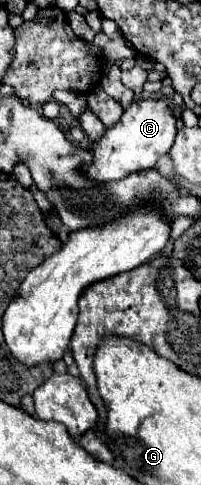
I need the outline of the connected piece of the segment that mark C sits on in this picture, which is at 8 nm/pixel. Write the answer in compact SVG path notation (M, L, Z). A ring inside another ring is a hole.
M134 100L122 114L122 118L104 130L104 134L88 148L92 154L90 164L82 164L80 172L92 182L112 182L134 172L146 172L154 168L156 160L164 156L174 144L176 118L166 100Z

